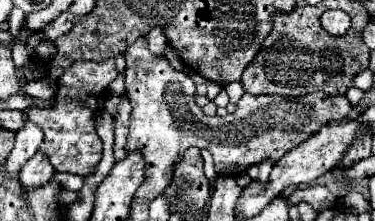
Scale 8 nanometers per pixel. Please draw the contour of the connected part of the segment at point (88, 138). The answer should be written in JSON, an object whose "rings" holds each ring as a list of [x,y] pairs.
{"rings":[[[105,59],[101,63],[73,61],[71,67],[57,81],[59,87],[53,95],[51,107],[29,107],[23,111],[25,119],[41,127],[45,139],[39,151],[49,157],[55,171],[75,175],[89,175],[95,171],[103,151],[103,143],[95,131],[95,113],[103,107],[105,91],[109,83],[115,81],[115,77],[115,59]]]}

